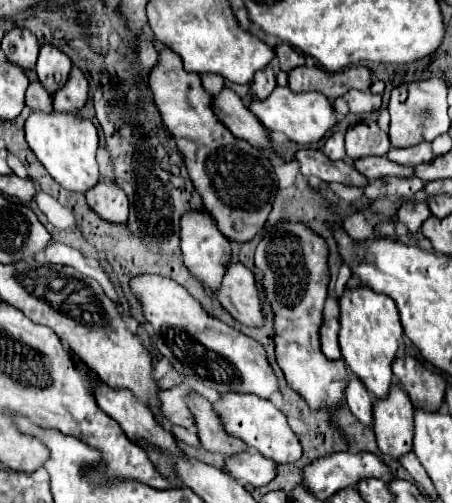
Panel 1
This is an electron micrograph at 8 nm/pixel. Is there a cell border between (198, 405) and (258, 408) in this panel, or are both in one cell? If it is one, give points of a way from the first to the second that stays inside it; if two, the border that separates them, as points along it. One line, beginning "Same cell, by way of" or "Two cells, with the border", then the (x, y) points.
Two cells, with the border (213, 403), (214, 411), (220, 415), (224, 429), (232, 437), (241, 439), (247, 447)

